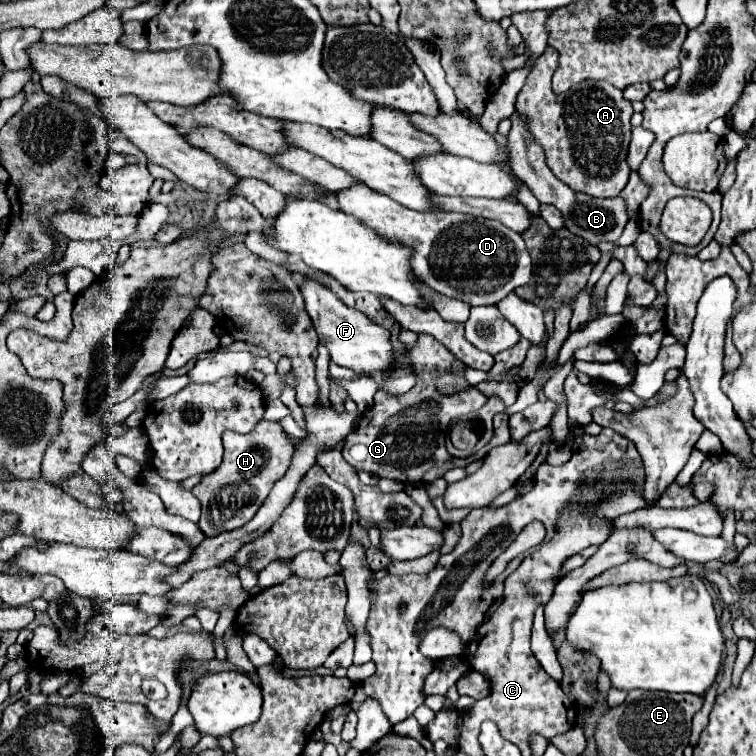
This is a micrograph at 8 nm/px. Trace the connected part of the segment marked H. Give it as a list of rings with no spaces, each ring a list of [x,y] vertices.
[[[262,420],[250,434],[236,434],[232,430],[224,432],[222,444],[222,466],[214,474],[204,476],[200,484],[192,488],[192,494],[196,494],[196,498],[202,502],[198,528],[204,532],[204,536],[216,536],[224,530],[244,526],[244,522],[248,522],[264,504],[274,482],[278,482],[286,474],[292,454],[296,450],[296,444],[288,438],[282,426],[268,420]]]

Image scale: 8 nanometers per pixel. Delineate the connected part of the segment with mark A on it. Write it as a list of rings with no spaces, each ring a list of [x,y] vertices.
[[[550,46],[536,60],[518,94],[516,110],[526,114],[532,136],[546,152],[546,164],[552,174],[576,192],[596,198],[614,198],[628,184],[628,144],[632,104],[624,100],[622,90],[604,80],[584,80],[564,94],[552,92],[552,74],[558,66],[558,52]]]

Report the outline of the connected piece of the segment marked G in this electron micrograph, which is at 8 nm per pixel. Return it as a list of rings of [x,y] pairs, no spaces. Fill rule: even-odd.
[[[420,334],[418,346],[410,350],[410,356],[418,368],[418,384],[398,398],[378,390],[374,396],[374,406],[360,416],[356,430],[346,438],[342,456],[356,470],[366,470],[380,478],[390,478],[402,484],[430,484],[434,478],[444,476],[448,468],[456,468],[464,462],[448,454],[444,446],[446,430],[458,414],[468,414],[482,408],[486,404],[486,396],[474,388],[452,396],[442,396],[436,390],[434,382],[438,372],[452,370],[454,374],[464,376],[464,364],[460,364],[460,360],[456,360],[432,336]]]

